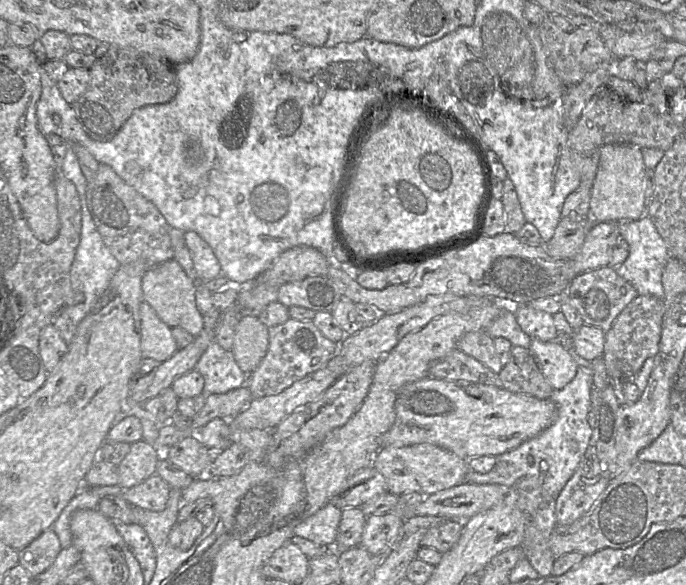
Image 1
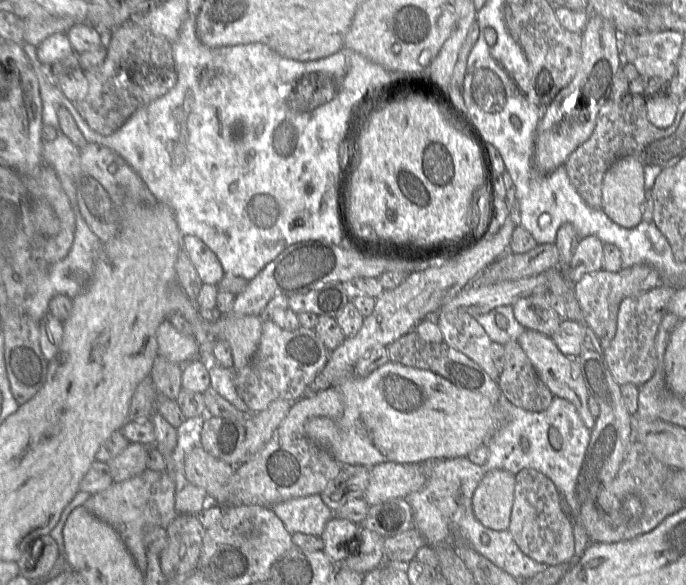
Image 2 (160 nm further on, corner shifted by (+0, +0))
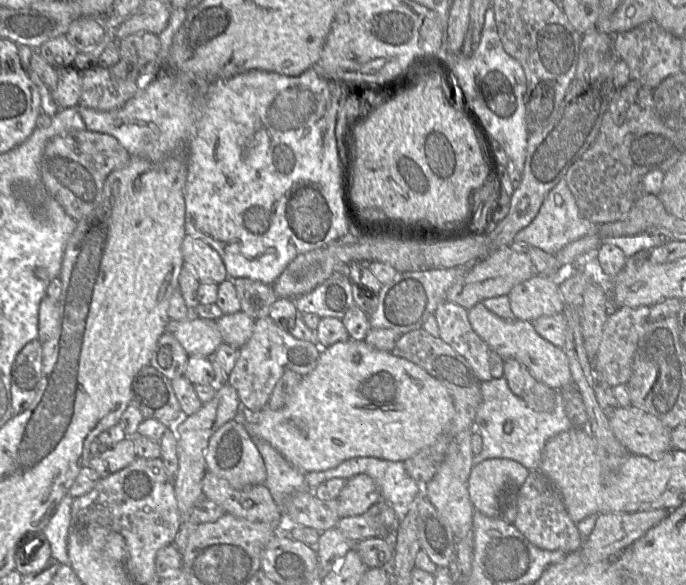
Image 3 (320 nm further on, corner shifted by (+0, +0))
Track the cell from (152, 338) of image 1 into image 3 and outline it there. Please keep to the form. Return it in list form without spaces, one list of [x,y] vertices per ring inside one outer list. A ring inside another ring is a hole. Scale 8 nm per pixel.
[[[198,316],[184,321],[170,320],[166,331],[180,342],[189,356],[209,357],[224,343],[214,321]]]

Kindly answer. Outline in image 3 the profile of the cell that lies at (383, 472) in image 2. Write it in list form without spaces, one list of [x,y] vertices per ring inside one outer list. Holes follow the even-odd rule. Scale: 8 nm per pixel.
[[[358,474],[347,480],[337,498],[339,517],[361,515],[380,500],[380,492],[373,479],[366,474]]]

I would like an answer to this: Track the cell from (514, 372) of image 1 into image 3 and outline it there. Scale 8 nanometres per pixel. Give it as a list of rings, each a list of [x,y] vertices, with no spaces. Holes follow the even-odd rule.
[[[516,359],[504,360],[504,377],[512,393],[531,409],[541,413],[550,413],[554,410],[556,390],[538,382]]]

